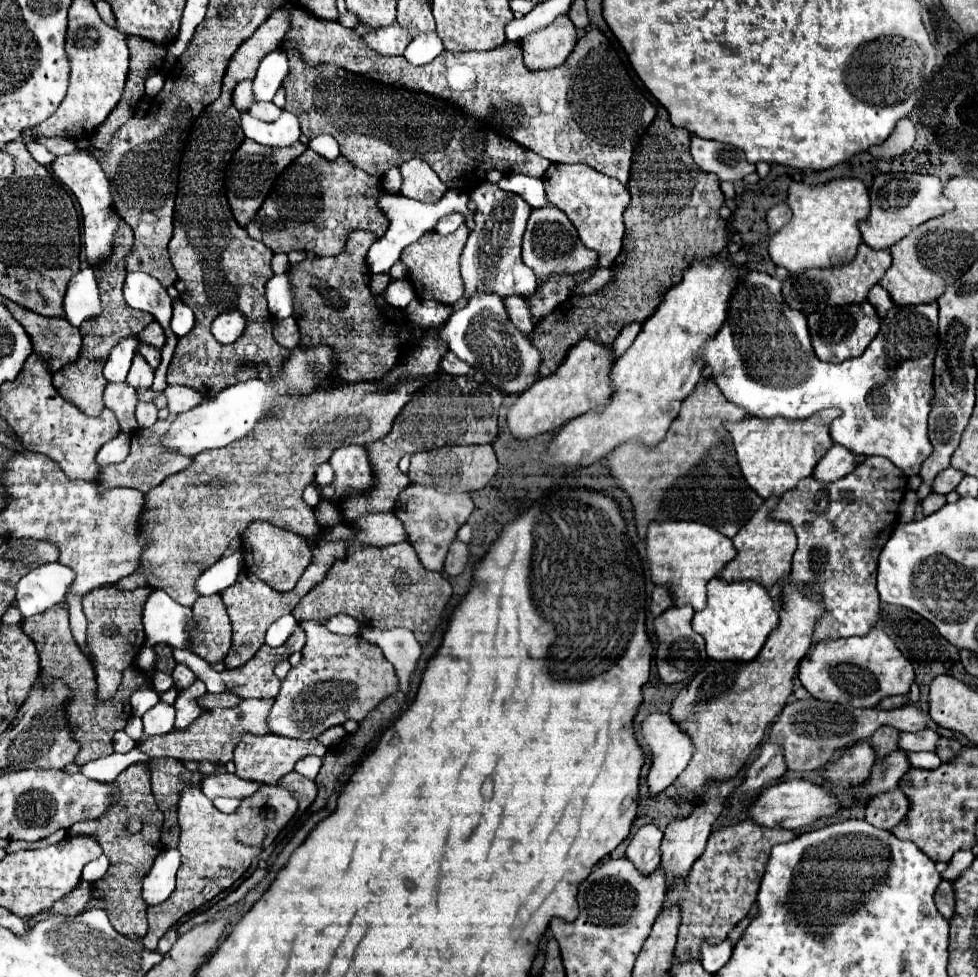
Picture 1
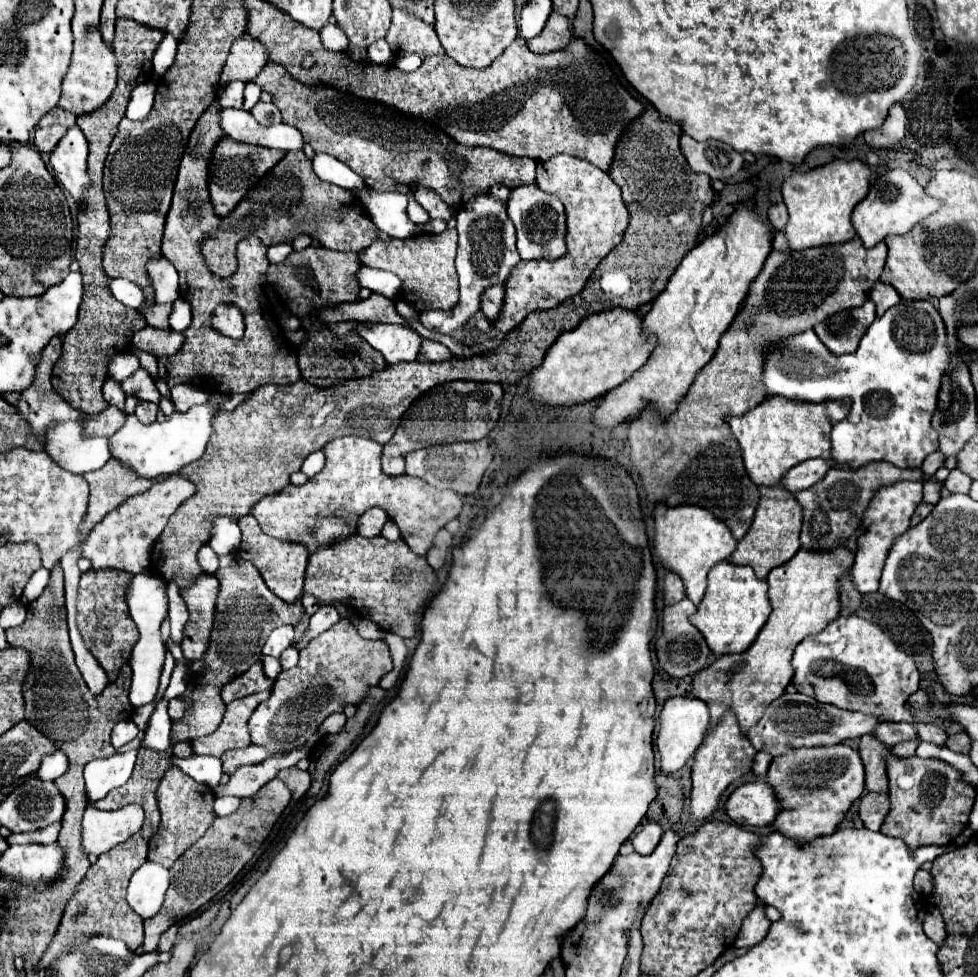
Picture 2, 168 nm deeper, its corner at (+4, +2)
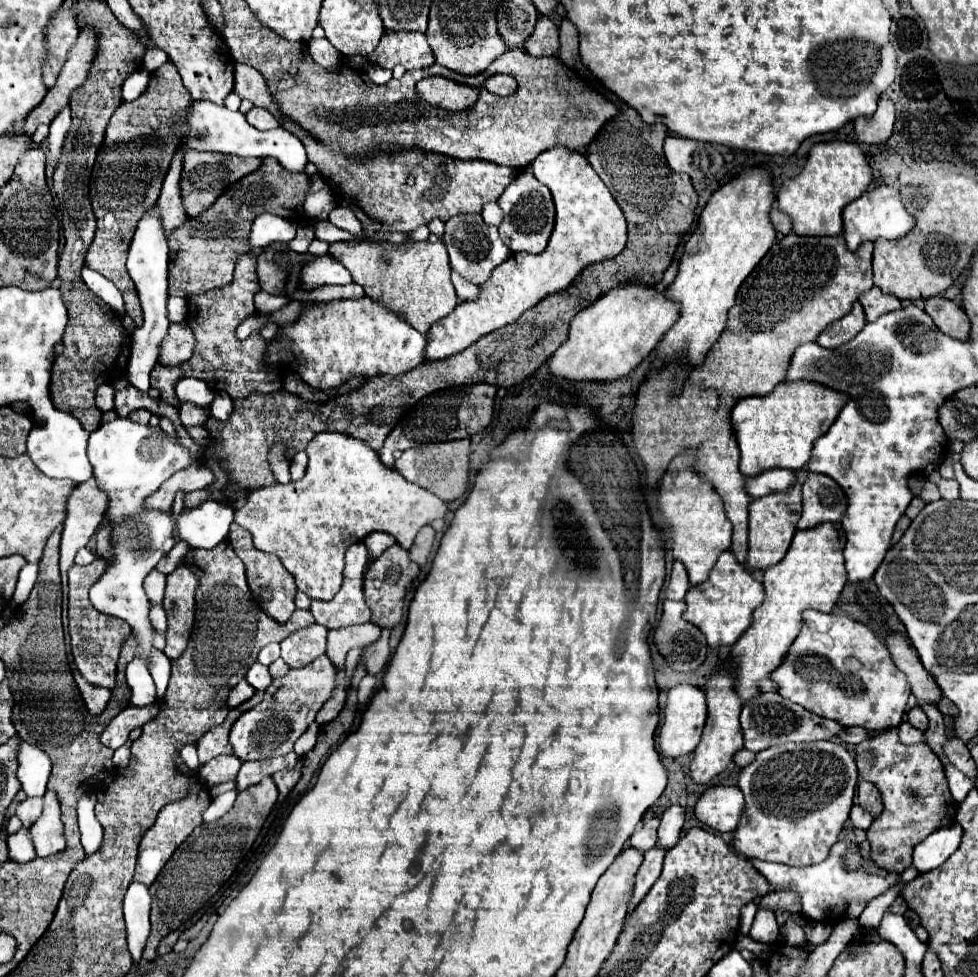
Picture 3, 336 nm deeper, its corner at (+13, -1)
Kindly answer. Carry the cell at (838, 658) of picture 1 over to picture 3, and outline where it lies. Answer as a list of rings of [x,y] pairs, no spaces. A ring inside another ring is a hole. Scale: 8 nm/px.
[[[805,612],[803,628],[791,644],[783,664],[771,674],[771,680],[779,686],[779,694],[787,700],[797,702],[823,718],[839,720],[839,724],[843,726],[863,726],[871,732],[885,732],[887,728],[897,728],[903,720],[907,698],[911,696],[907,678],[901,670],[897,670],[887,646],[865,624],[859,624],[857,620],[841,612]]]

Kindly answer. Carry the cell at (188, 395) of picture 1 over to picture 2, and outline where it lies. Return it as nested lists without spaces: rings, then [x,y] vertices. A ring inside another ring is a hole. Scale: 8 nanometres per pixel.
[[[176,385],[172,389],[172,403],[180,413],[186,413],[186,409],[192,409],[192,405],[202,405],[206,401],[208,401],[208,393],[192,385]]]

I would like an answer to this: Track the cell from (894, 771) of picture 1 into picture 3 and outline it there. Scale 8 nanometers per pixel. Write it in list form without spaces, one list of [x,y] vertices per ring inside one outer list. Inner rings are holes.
[[[903,722],[899,726],[899,742],[901,744],[911,746],[911,744],[919,744],[921,740],[923,740],[923,734],[917,728],[913,728],[909,722]]]

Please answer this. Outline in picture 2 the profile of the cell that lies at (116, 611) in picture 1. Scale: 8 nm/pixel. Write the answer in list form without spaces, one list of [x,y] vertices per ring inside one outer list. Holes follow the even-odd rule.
[[[90,569],[80,577],[78,587],[78,629],[88,651],[96,657],[100,667],[106,671],[108,679],[114,681],[124,663],[128,663],[132,647],[138,641],[138,629],[128,615],[128,605],[124,601],[124,587],[130,583],[132,575],[118,569]]]

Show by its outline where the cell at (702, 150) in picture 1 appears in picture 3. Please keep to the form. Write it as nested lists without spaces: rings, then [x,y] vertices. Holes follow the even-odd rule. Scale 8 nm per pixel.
[[[679,136],[665,138],[665,158],[675,172],[689,174],[693,180],[713,176],[725,164],[721,152],[713,144],[693,142]]]

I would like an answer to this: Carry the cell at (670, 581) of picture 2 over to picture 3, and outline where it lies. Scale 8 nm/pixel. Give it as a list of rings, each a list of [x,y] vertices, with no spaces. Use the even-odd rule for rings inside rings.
[[[675,562],[673,568],[671,568],[671,576],[669,576],[669,586],[665,590],[665,598],[669,598],[669,600],[683,600],[687,590],[689,590],[687,572],[685,572],[685,568],[679,562]]]

